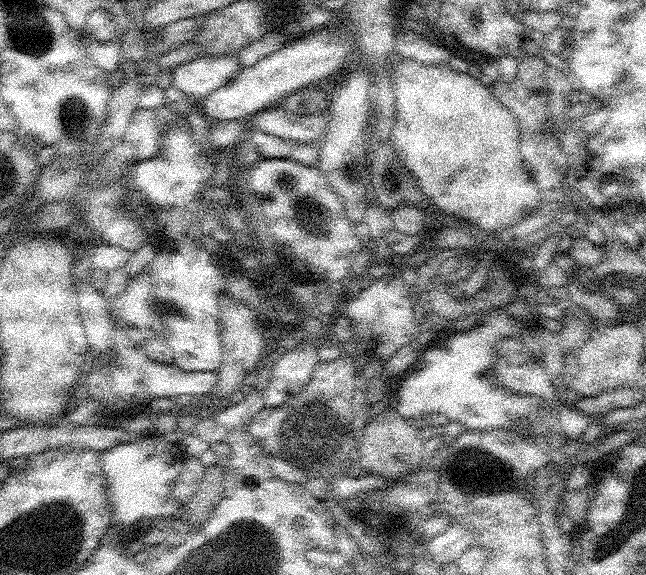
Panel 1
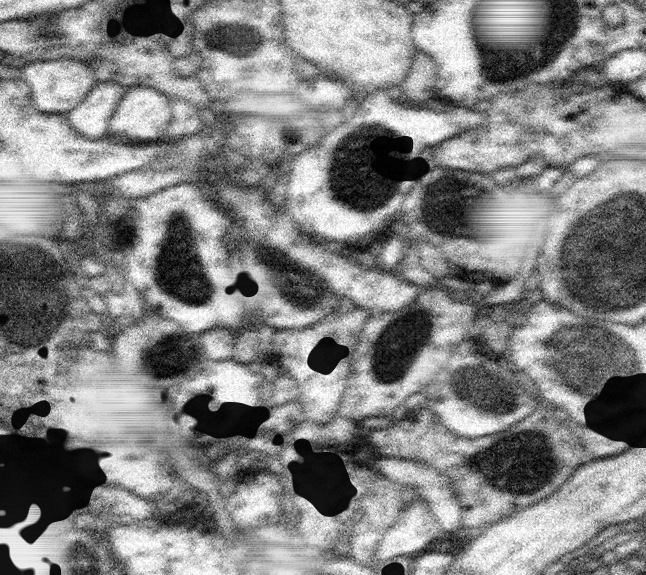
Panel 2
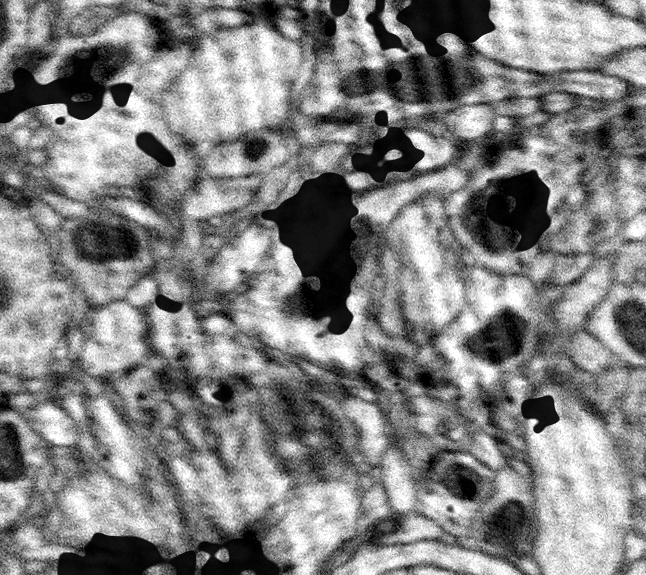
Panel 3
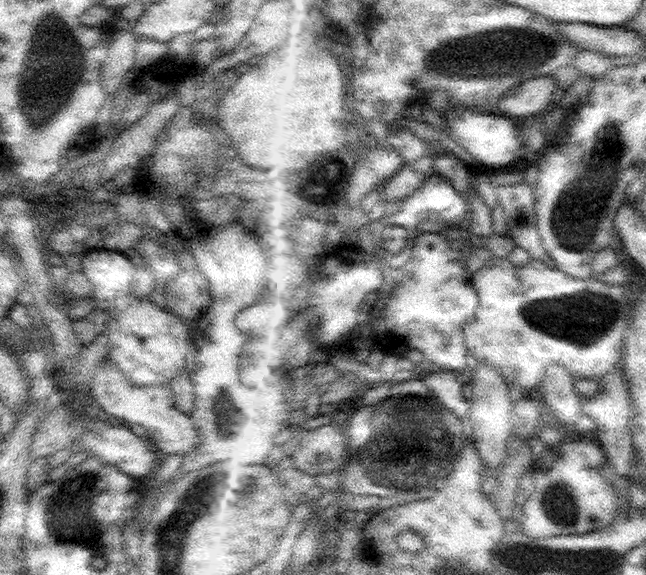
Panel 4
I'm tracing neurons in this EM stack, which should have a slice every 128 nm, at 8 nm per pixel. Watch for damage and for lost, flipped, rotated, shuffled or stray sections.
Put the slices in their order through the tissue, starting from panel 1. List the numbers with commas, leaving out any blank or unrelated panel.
1, 4, 3, 2

